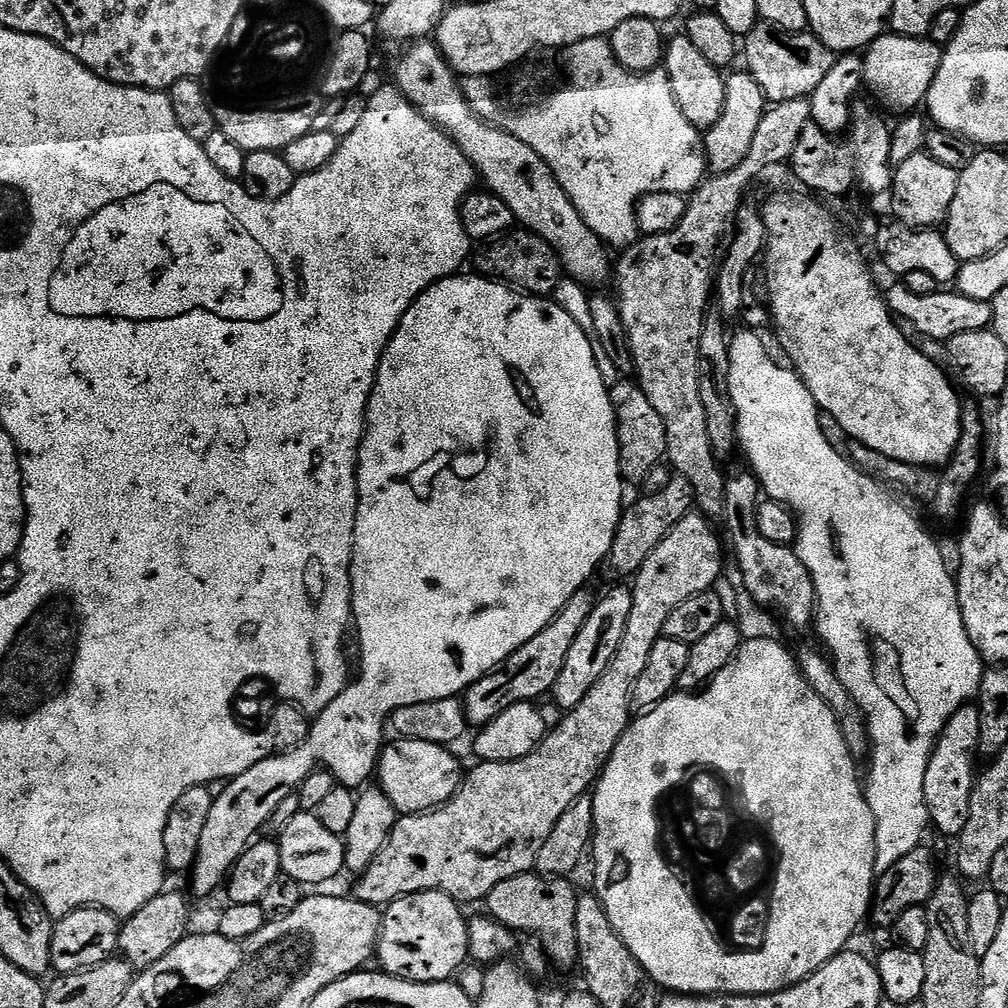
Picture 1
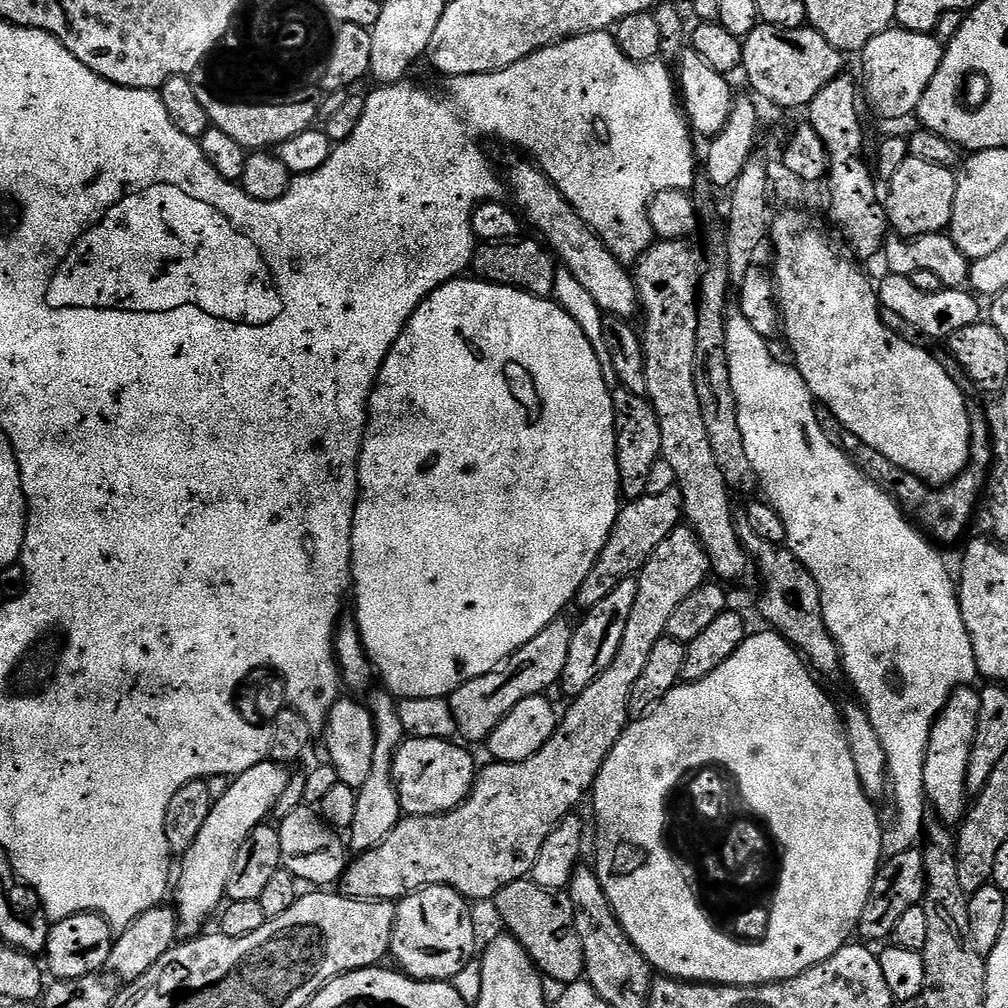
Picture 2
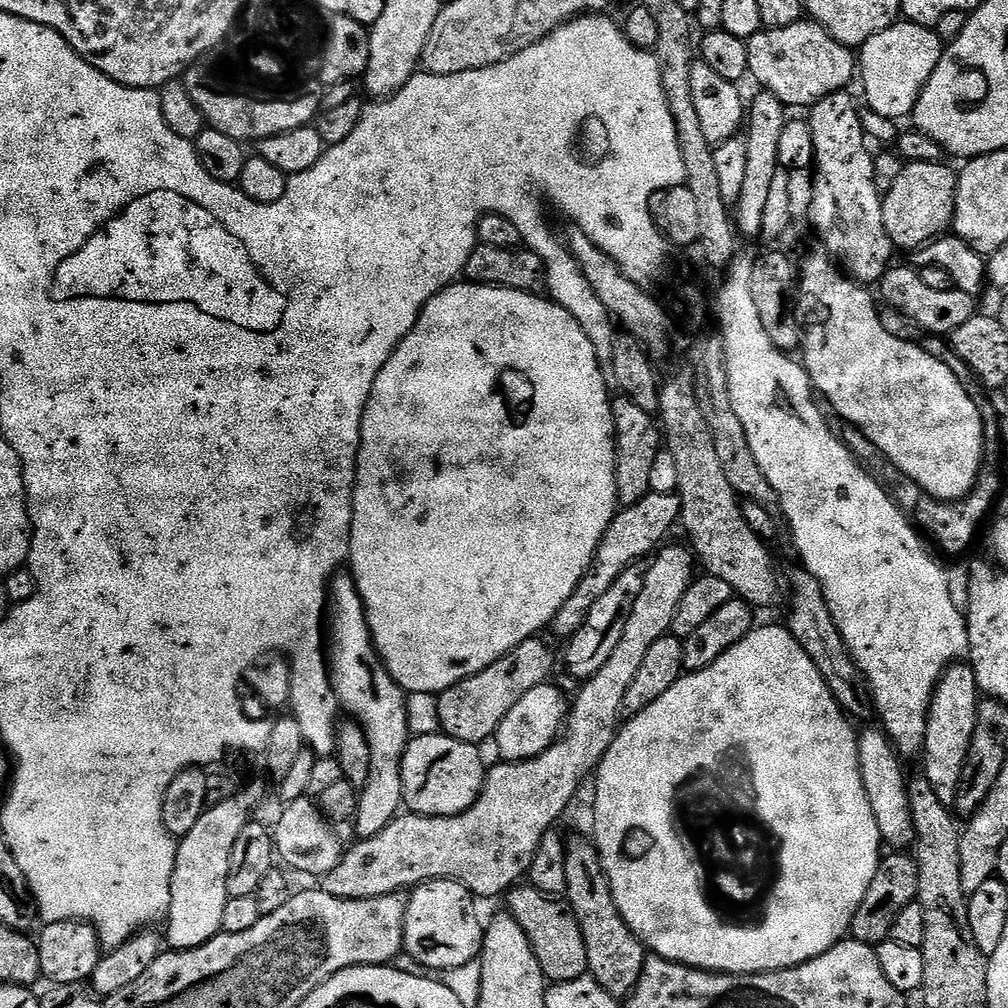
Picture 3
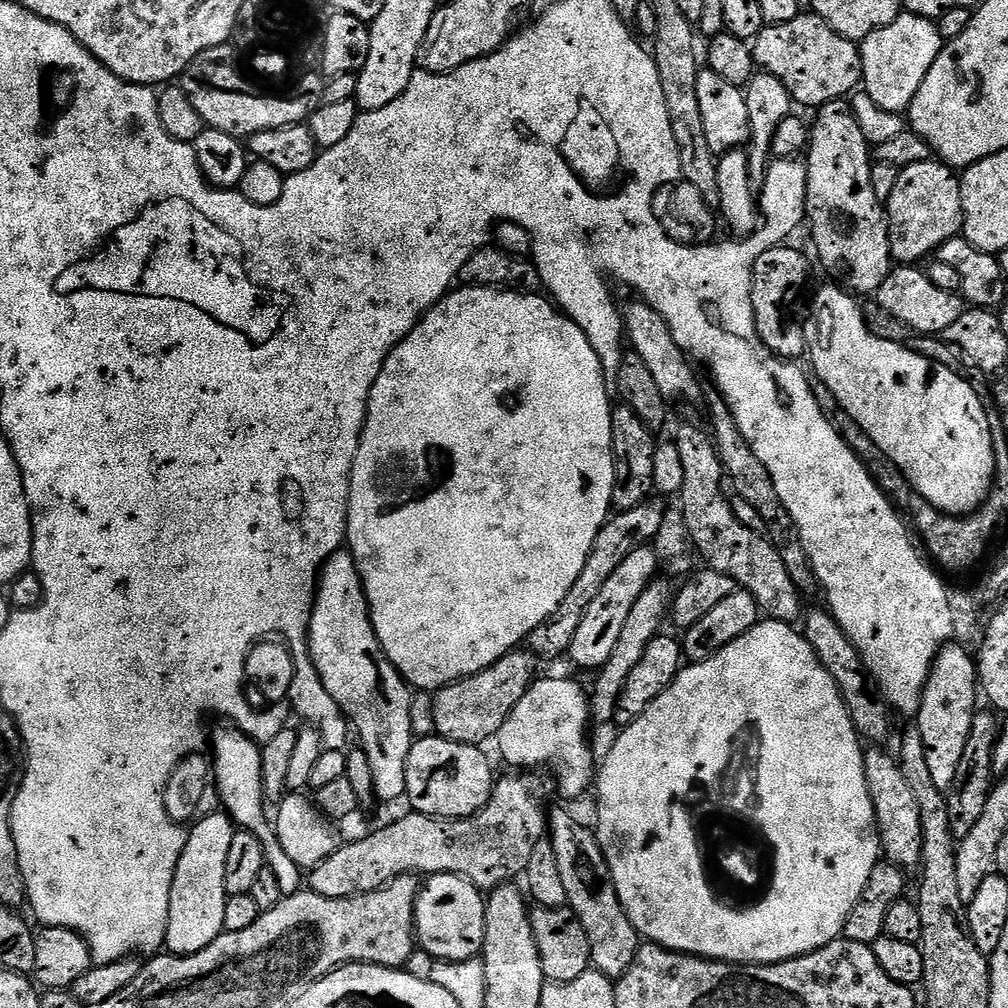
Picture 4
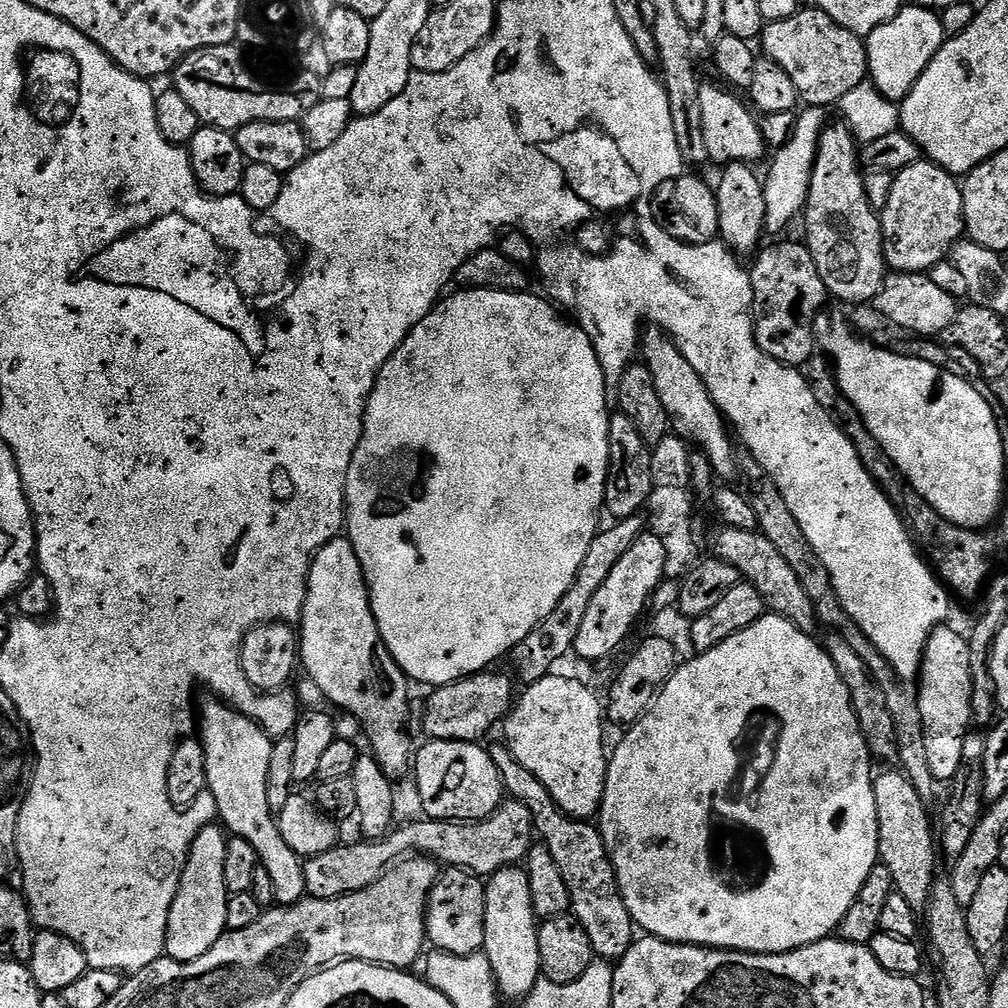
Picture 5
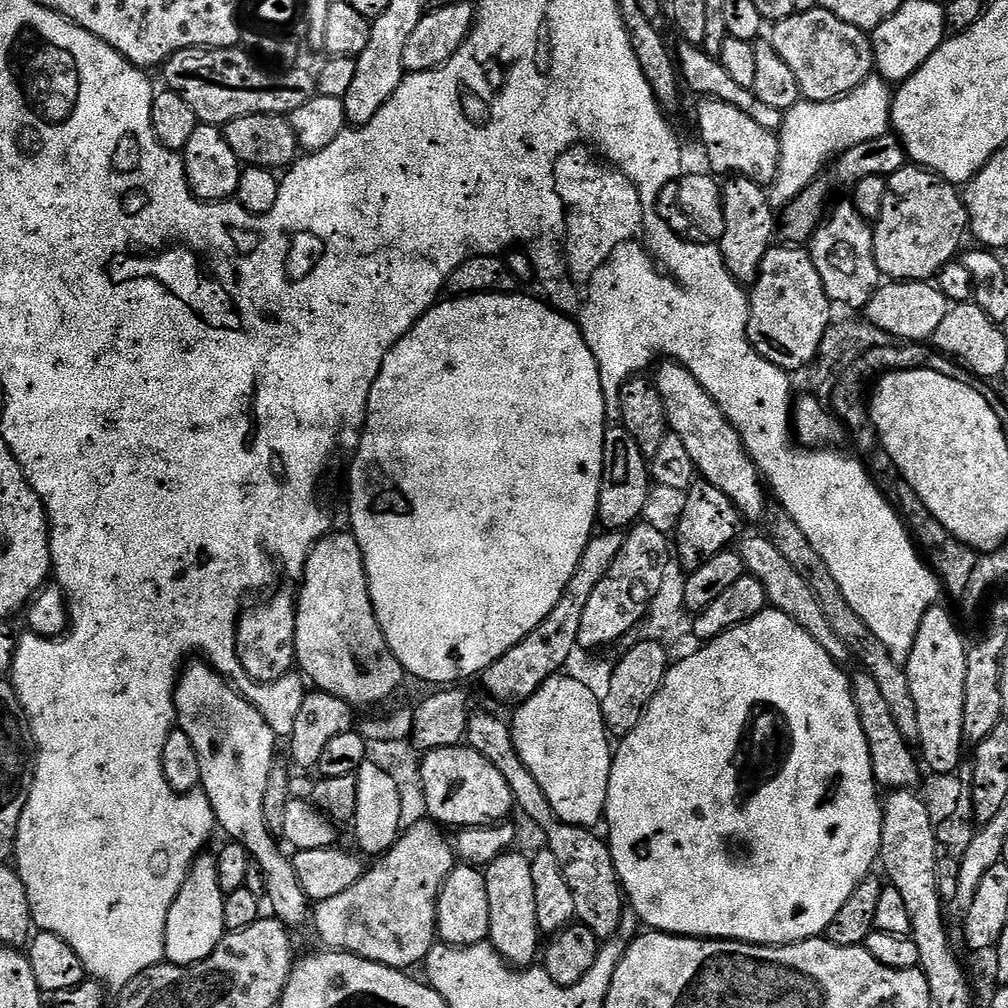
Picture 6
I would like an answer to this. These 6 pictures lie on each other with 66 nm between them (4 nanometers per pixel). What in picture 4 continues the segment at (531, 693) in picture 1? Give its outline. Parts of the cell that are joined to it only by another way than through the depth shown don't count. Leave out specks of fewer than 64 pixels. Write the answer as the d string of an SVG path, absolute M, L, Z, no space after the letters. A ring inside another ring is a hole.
M528 650L508 652L497 664L491 664L473 676L447 684L431 697L435 735L459 744L487 745L487 740L499 737L506 718L522 702L522 694L537 679L537 657Z

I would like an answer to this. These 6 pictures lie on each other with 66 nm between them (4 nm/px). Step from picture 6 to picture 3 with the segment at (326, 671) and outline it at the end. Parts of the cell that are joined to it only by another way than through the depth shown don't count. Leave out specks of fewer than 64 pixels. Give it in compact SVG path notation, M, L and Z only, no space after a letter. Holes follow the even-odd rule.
M337 574L330 581L326 609L326 655L327 672L340 707L363 728L370 746L370 778L366 778L364 787L359 789L360 801L354 827L357 837L373 836L396 819L404 804L402 758L410 739L410 700L398 682L394 682L376 652L360 591L348 574Z

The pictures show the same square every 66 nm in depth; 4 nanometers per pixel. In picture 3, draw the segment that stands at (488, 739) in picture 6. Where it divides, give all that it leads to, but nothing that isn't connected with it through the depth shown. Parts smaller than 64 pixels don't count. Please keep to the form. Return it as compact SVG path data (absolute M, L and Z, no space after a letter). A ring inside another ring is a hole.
M576 836L566 843L566 903L580 924L582 938L586 942L586 958L588 959L588 975L593 976L606 990L606 994L617 998L627 998L638 986L638 978L642 974L642 966L646 959L646 949L635 934L628 929L618 906L614 902L614 894L610 890L610 882L606 878L606 870L602 870L600 855L591 839L583 840Z

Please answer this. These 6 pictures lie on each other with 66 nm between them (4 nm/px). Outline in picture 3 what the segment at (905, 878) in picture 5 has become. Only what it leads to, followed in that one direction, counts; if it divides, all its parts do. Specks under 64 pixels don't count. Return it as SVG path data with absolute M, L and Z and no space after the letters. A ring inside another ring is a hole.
M883 727L868 728L856 737L858 766L862 774L862 786L866 786L866 798L870 798L870 810L874 810L874 822L878 822L880 839L889 849L908 850L913 847L914 818L910 814L908 780L904 776L902 757L896 751Z

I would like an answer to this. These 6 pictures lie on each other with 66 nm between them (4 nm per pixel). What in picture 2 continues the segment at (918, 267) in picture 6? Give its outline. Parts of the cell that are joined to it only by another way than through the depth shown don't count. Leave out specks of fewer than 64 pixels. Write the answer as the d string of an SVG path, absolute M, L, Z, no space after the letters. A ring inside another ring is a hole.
M908 156L906 163L894 174L894 178L887 181L888 197L883 197L883 206L887 212L888 227L897 236L911 238L925 236L935 232L944 232L952 223L954 210L954 190L956 189L956 172L946 166L933 166L930 162Z

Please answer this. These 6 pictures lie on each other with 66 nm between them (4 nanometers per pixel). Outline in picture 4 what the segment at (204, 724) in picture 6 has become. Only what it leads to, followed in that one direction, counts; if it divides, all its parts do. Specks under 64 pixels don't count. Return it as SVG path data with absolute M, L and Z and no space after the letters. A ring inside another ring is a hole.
M235 726L224 728L216 737L211 737L211 759L214 761L214 792L220 795L223 811L236 825L237 829L254 834L258 842L262 842L264 863L274 870L274 878L278 878L278 887L284 896L293 896L302 888L302 869L286 854L276 837L276 829L268 814L262 786L262 754L261 745L251 736L241 732Z

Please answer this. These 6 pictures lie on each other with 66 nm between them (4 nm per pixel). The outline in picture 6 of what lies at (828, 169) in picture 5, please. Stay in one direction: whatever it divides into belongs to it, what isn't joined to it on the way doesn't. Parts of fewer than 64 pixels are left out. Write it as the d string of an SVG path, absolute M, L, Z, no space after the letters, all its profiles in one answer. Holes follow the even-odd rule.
M844 200L834 208L809 240L809 256L833 305L846 306L856 312L867 307L870 298L882 284L873 254L873 227L861 218L851 201Z

